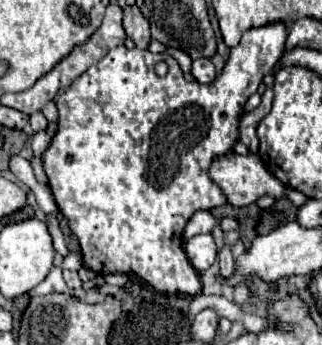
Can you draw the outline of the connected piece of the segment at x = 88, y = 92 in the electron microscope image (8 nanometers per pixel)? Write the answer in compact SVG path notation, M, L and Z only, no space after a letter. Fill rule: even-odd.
M281 22L247 30L239 46L231 48L221 76L211 84L187 82L177 60L167 54L117 46L57 96L59 128L43 154L43 168L55 202L81 244L87 268L103 276L113 272L135 274L159 292L181 292L187 296L201 292L199 274L183 250L183 228L197 210L225 204L223 192L207 174L211 160L233 150L239 138L237 122L243 106L257 92L265 70L271 70L285 52L285 40L287 26L281 26ZM161 60L169 64L165 76L157 76L153 68Z

